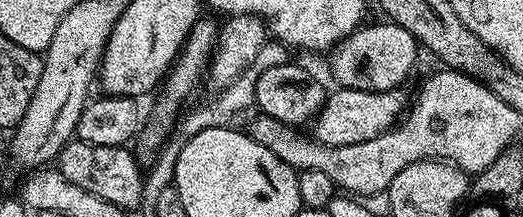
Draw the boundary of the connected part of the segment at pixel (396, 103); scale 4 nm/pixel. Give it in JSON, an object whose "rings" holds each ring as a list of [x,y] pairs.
{"rings":[[[337,87],[335,91],[324,101],[322,110],[314,118],[315,139],[326,146],[350,146],[354,142],[378,138],[378,134],[395,126],[406,111],[406,100],[404,104],[400,88],[391,88],[388,92],[363,92],[357,88]]]}

